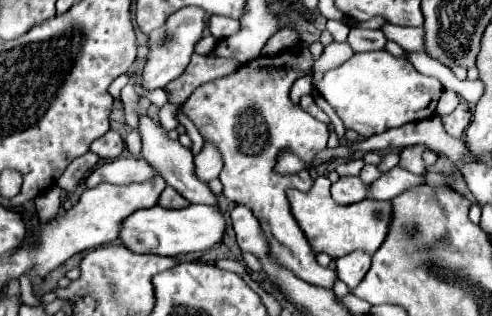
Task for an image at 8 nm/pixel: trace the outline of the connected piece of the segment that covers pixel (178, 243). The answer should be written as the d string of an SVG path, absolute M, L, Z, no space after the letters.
M160 205L138 209L130 219L122 221L118 239L132 253L154 253L154 255L186 255L194 251L204 251L224 237L224 217L222 211L208 205L188 205L184 209L164 209Z

